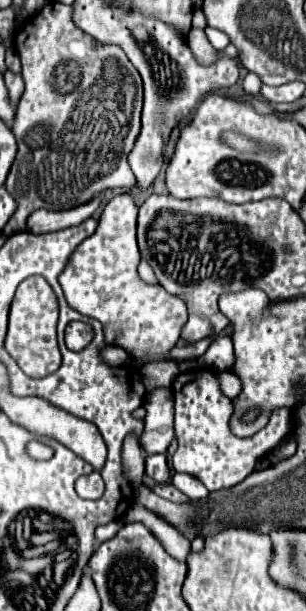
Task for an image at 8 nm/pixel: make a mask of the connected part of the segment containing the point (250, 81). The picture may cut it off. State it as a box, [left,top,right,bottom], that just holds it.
[242,73,262,95]

